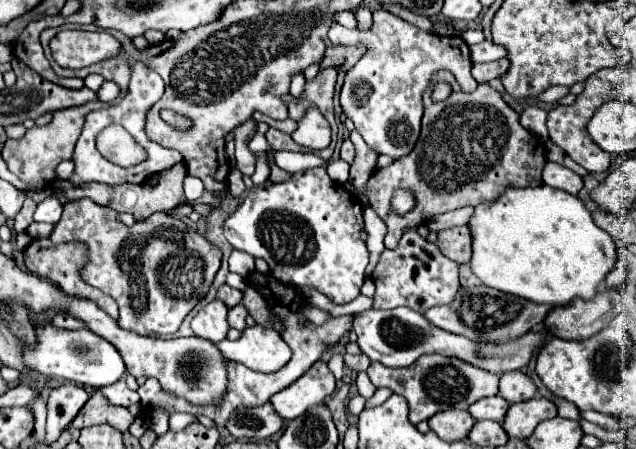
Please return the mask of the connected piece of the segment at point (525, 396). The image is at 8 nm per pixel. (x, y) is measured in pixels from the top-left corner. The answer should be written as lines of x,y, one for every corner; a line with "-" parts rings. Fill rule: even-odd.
509,371
501,375
499,381
499,395
509,401
509,403
519,403
519,401
529,401
537,395
537,387
533,381
521,373
521,371

